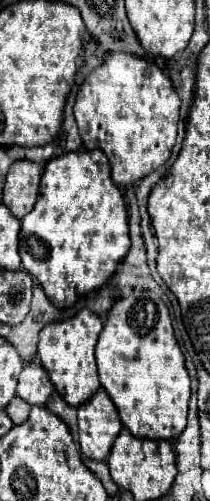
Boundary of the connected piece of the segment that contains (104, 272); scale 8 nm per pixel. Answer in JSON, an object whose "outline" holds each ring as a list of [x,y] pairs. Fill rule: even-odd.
{"outline":[[[80,149],[76,153],[62,153],[48,161],[42,181],[40,193],[34,209],[22,219],[20,231],[20,257],[22,265],[32,277],[36,277],[48,295],[48,299],[58,307],[70,307],[76,303],[78,297],[100,289],[116,271],[118,263],[130,249],[130,235],[128,235],[128,211],[122,199],[122,193],[114,185],[110,177],[110,163],[108,157],[100,151]]]}

